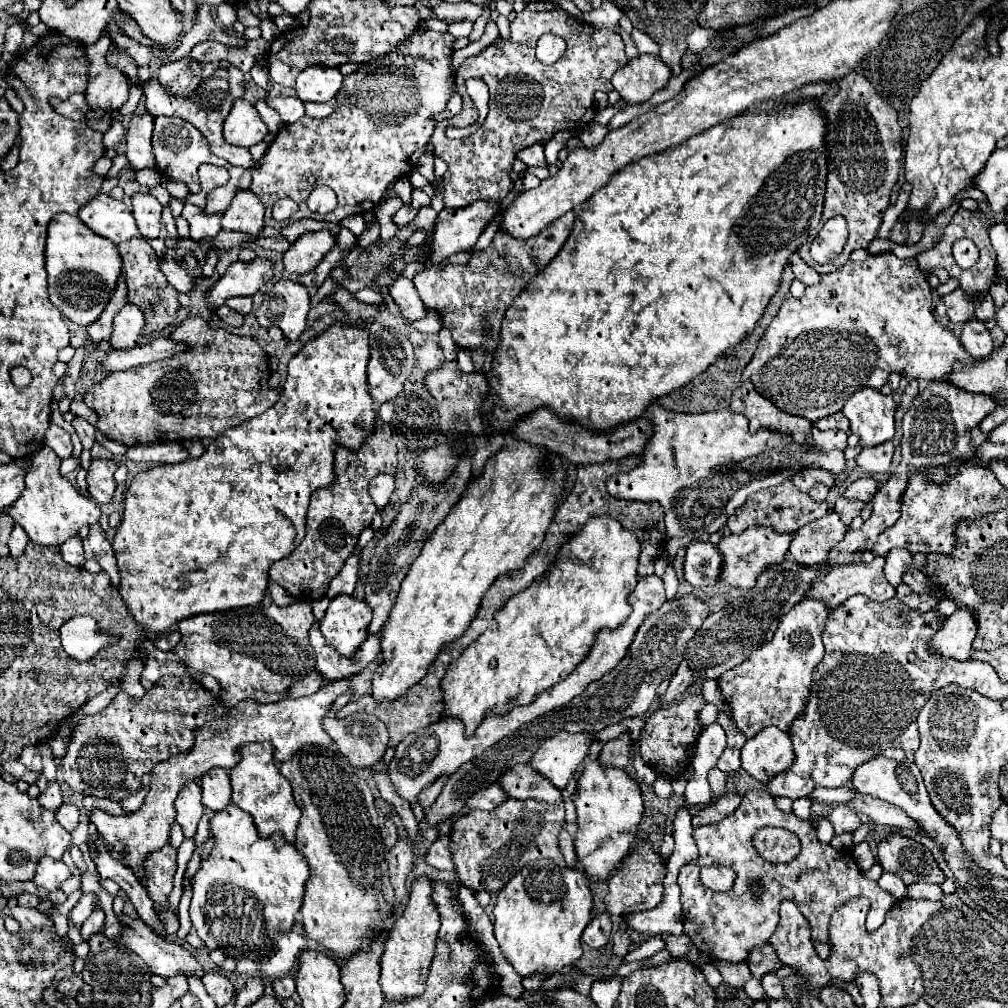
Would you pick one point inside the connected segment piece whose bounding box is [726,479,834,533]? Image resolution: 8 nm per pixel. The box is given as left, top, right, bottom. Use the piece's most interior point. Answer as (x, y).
(784, 508)

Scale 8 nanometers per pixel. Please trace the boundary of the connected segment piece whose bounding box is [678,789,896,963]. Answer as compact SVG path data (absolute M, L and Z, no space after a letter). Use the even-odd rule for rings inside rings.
M762 789L748 791L742 797L740 807L726 819L702 825L694 829L694 839L698 843L700 859L698 863L688 863L680 869L678 885L682 891L682 915L684 915L684 935L698 947L698 951L710 955L716 961L742 963L750 957L754 947L766 945L770 935L778 925L778 911L782 901L792 901L804 913L811 928L811 938L816 942L829 943L828 923L832 913L848 903L848 899L866 895L870 899L868 929L878 929L884 923L890 905L896 897L882 891L876 881L868 879L864 871L856 865L850 849L834 849L830 843L822 843L816 837L816 829L810 821L798 819L794 813L782 813L774 805L772 795ZM760 827L780 827L798 835L802 841L802 851L796 861L790 863L768 863L754 847L754 833ZM702 865L728 867L736 873L730 891L716 893L700 883L698 871Z

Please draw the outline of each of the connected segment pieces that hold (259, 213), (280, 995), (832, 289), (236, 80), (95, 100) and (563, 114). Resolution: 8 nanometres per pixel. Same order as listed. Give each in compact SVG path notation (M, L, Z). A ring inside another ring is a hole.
M238 189L222 215L224 231L258 233L264 227L264 203L250 189Z
M286 977L286 979L276 979L276 981L272 983L272 987L274 987L274 997L276 997L278 1001L290 999L292 993L296 991L294 979L290 979L290 977Z
M886 251L882 255L872 255L868 257L866 261L848 261L844 267L836 269L834 273L828 273L828 275L822 275L820 283L814 285L814 287L806 287L806 293L796 299L792 295L788 295L788 299L784 299L778 315L772 319L772 323L768 325L766 333L762 335L760 343L758 343L758 349L752 357L752 361L746 365L744 373L742 373L742 381L752 381L754 389L768 401L772 401L780 411L784 413L790 413L790 415L798 415L798 417L806 417L810 421L818 421L826 415L832 415L832 413L838 413L844 409L844 403L860 389L864 387L870 387L870 389L880 389L888 377L896 371L900 373L902 377L906 379L944 379L952 373L952 367L956 363L960 365L974 365L974 363L980 363L984 359L972 359L972 355L964 349L962 341L958 335L954 335L948 327L944 327L932 313L932 289L926 281L926 275L918 269L918 263L916 259L898 259L894 253Z
M230 65L226 71L228 71L230 95L232 95L234 99L242 97L242 95L244 95L244 85L246 85L246 81L244 81L244 73L242 73L238 67L234 67L234 65Z
M104 33L94 45L88 45L88 59L92 63L92 75L88 81L88 103L92 103L92 109L104 109L114 111L120 109L128 101L128 77L118 69L110 67L106 55L112 47L112 37Z
M530 1L524 11L520 11L512 21L510 21L510 39L502 41L498 39L490 47L486 47L482 53L468 57L456 71L456 87L458 93L462 95L462 111L460 115L452 119L444 119L436 125L436 131L432 135L432 145L434 145L434 155L442 157L448 163L448 171L444 173L444 205L446 209L458 209L464 205L470 205L474 201L492 201L498 203L502 201L510 187L512 187L512 161L516 159L516 153L534 145L534 143L546 143L550 141L558 131L582 131L588 123L594 121L596 117L596 107L594 107L594 93L596 91L612 91L610 77L618 67L622 67L628 61L626 51L624 51L624 41L618 33L612 33L608 29L596 29L588 25L582 19L576 19L568 15L564 9L560 9L556 3L550 1ZM544 33L554 33L560 35L568 49L560 61L554 65L542 65L536 55L536 41ZM468 77L480 77L488 87L490 87L490 113L482 127L472 133L470 137L464 139L448 139L446 137L446 127L460 123L460 125L470 125L470 97L464 91L464 83Z

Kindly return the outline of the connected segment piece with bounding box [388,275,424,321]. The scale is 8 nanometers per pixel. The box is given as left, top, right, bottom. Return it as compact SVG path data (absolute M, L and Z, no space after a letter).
M400 275L400 277L396 279L396 283L392 283L392 285L388 287L388 291L390 291L392 301L398 305L400 313L402 313L404 317L408 317L410 321L424 317L424 303L422 303L422 299L416 295L414 283L408 281L404 275Z

